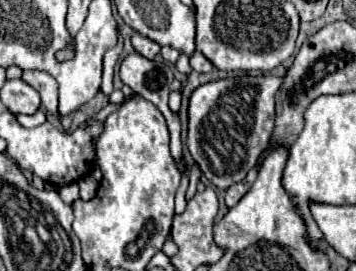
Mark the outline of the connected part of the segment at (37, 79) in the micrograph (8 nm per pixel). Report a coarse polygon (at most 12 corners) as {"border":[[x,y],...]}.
{"border":[[23,71],[41,103],[57,115],[57,81],[45,71]]}

